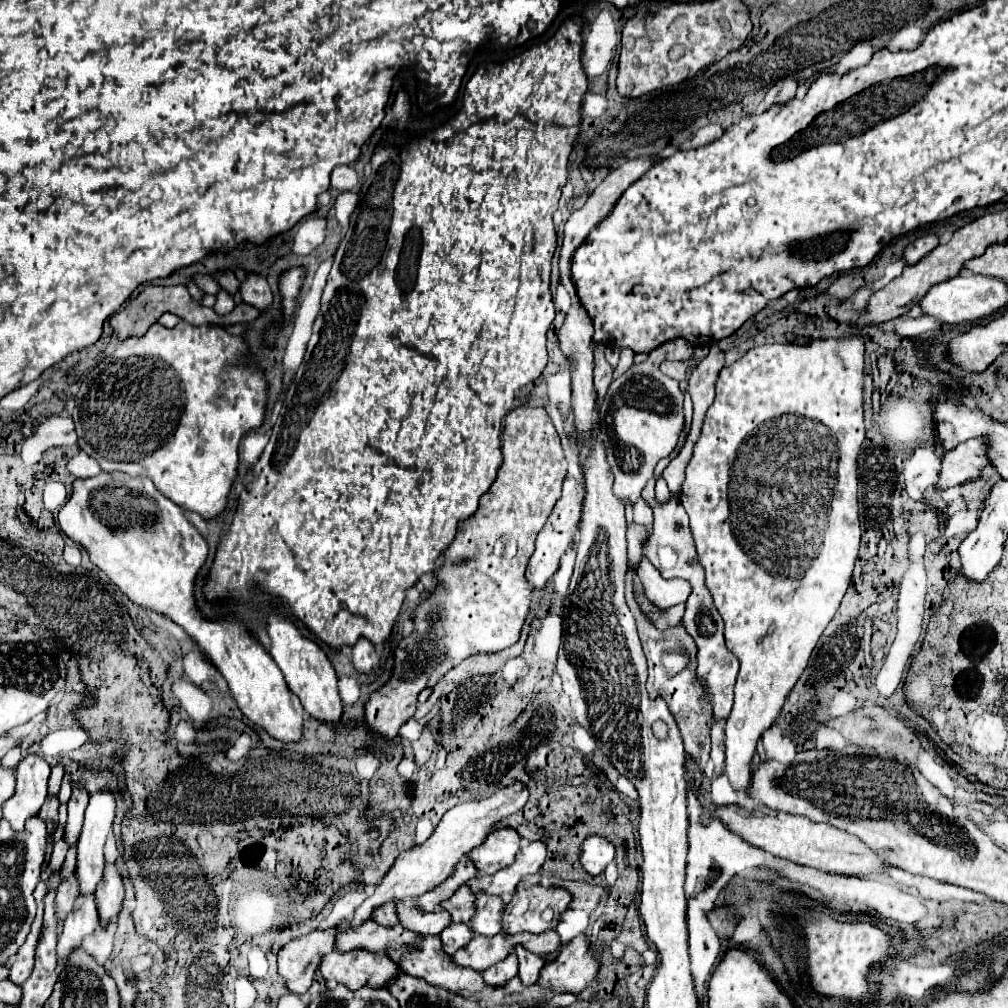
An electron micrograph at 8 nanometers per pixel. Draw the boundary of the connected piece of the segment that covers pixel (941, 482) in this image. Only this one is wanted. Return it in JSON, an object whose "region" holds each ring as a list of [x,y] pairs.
{"region":[[[968,440],[942,456],[942,468],[934,488],[946,490],[976,480],[980,468],[984,466],[988,464],[986,464],[986,452],[982,452],[982,444],[978,444],[978,440]]]}

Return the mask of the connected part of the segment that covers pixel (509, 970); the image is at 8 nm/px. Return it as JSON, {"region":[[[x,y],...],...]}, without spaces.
{"region":[[[514,950],[508,954],[506,960],[490,966],[488,970],[484,970],[482,978],[486,980],[488,986],[494,986],[494,988],[504,988],[514,976],[518,974],[518,962],[514,960]]]}

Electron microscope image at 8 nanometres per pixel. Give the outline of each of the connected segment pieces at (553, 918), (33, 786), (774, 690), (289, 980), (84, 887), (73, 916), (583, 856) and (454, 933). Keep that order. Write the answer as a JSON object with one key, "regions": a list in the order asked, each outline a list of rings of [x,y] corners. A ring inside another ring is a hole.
{"regions":[[[[518,888],[502,912],[502,930],[508,934],[554,930],[560,914],[568,908],[570,894],[562,888]]],[[[28,754],[16,768],[16,792],[4,804],[4,818],[12,824],[16,832],[24,828],[30,816],[36,816],[46,800],[46,784],[50,778],[50,764]]],[[[816,340],[810,346],[800,344],[764,344],[748,350],[740,360],[724,366],[716,382],[716,398],[708,408],[704,418],[704,428],[698,442],[692,448],[692,458],[686,466],[686,476],[682,482],[682,492],[678,502],[684,506],[690,518],[690,532],[694,536],[694,546],[698,560],[706,572],[706,588],[710,590],[714,604],[724,620],[724,636],[728,650],[740,660],[740,672],[734,686],[734,708],[726,722],[726,774],[730,784],[738,792],[746,792],[750,786],[750,764],[756,752],[756,744],[766,728],[778,718],[788,692],[794,688],[796,680],[804,672],[808,658],[836,614],[842,596],[848,590],[854,562],[860,546],[860,516],[858,516],[858,452],[864,442],[864,408],[862,408],[862,378],[864,378],[864,340]],[[812,424],[824,424],[826,428],[812,428]]],[[[314,930],[292,942],[288,942],[278,952],[278,974],[284,978],[284,984],[294,994],[306,994],[314,972],[318,970],[318,960],[326,952],[334,950],[334,932],[332,930]]],[[[98,790],[90,794],[78,840],[76,876],[80,882],[80,892],[96,892],[96,884],[102,878],[104,842],[114,822],[114,808],[116,802],[112,790]]],[[[80,894],[74,902],[72,912],[64,920],[64,928],[58,938],[60,966],[66,964],[66,956],[70,956],[70,952],[80,946],[82,938],[92,934],[98,928],[98,922],[100,920],[98,920],[98,908],[96,908],[94,894]]],[[[588,836],[580,850],[580,864],[582,868],[596,876],[602,874],[604,868],[614,860],[614,846],[602,836]]],[[[450,924],[446,926],[446,930],[440,932],[440,940],[442,940],[442,950],[450,956],[454,954],[458,948],[462,948],[464,944],[468,944],[468,940],[474,934],[470,932],[468,924]]]]}

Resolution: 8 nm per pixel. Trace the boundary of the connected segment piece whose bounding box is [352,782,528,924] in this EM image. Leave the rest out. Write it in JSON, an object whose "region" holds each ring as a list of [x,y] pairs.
{"region":[[[516,782],[516,784],[510,784],[510,786],[494,792],[492,796],[488,796],[484,800],[464,802],[464,804],[458,804],[452,810],[448,810],[444,814],[444,818],[440,820],[440,824],[436,826],[434,834],[426,842],[422,842],[420,846],[406,848],[396,858],[390,872],[382,878],[382,882],[374,888],[374,892],[356,910],[352,922],[362,924],[362,920],[370,918],[370,912],[374,912],[374,908],[378,908],[378,904],[394,902],[394,896],[396,896],[396,900],[414,900],[414,898],[422,896],[424,892],[432,890],[434,886],[438,886],[442,880],[446,880],[446,876],[450,876],[450,868],[454,868],[454,864],[458,860],[462,860],[462,856],[466,856],[466,852],[470,852],[470,848],[476,848],[478,844],[482,844],[486,840],[486,836],[490,834],[494,824],[516,814],[526,802],[528,802],[526,784]]]}

